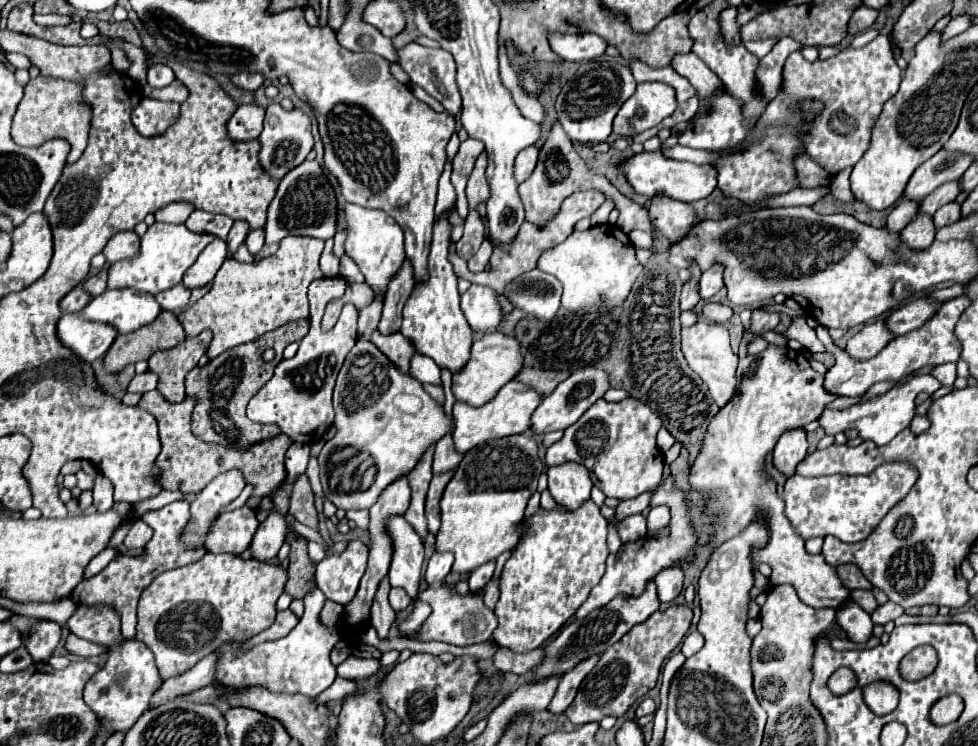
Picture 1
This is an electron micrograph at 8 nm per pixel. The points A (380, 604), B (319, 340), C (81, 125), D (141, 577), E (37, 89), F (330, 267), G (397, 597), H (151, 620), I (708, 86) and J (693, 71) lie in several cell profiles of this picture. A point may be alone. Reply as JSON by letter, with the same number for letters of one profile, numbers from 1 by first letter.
{"A":1,"B":2,"C":3,"D":4,"E":3,"F":5,"G":6,"H":7,"I":8,"J":8}

